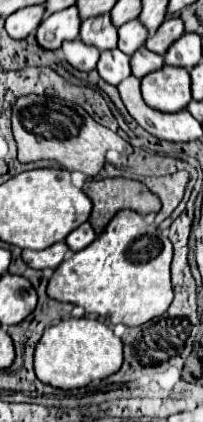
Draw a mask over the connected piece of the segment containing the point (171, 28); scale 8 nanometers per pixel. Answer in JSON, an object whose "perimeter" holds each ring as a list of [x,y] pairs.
{"perimeter":[[[178,17],[166,19],[166,21],[158,27],[158,31],[148,37],[146,47],[148,47],[150,51],[158,53],[158,55],[164,55],[164,53],[168,51],[168,47],[170,47],[182,33],[184,33],[184,23],[182,23],[182,19],[178,19]]]}

